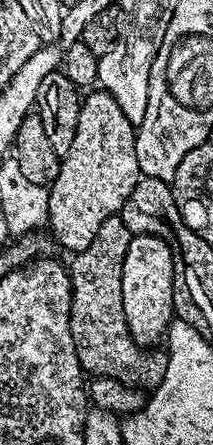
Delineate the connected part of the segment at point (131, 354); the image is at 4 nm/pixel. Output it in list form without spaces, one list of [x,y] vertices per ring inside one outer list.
[[[119,214],[109,216],[89,248],[78,251],[69,262],[71,275],[71,342],[79,366],[84,373],[96,378],[107,377],[125,385],[156,386],[168,371],[170,353],[163,348],[139,347],[129,332],[125,320],[125,304],[121,300],[121,268],[125,252],[132,240],[125,220]]]

